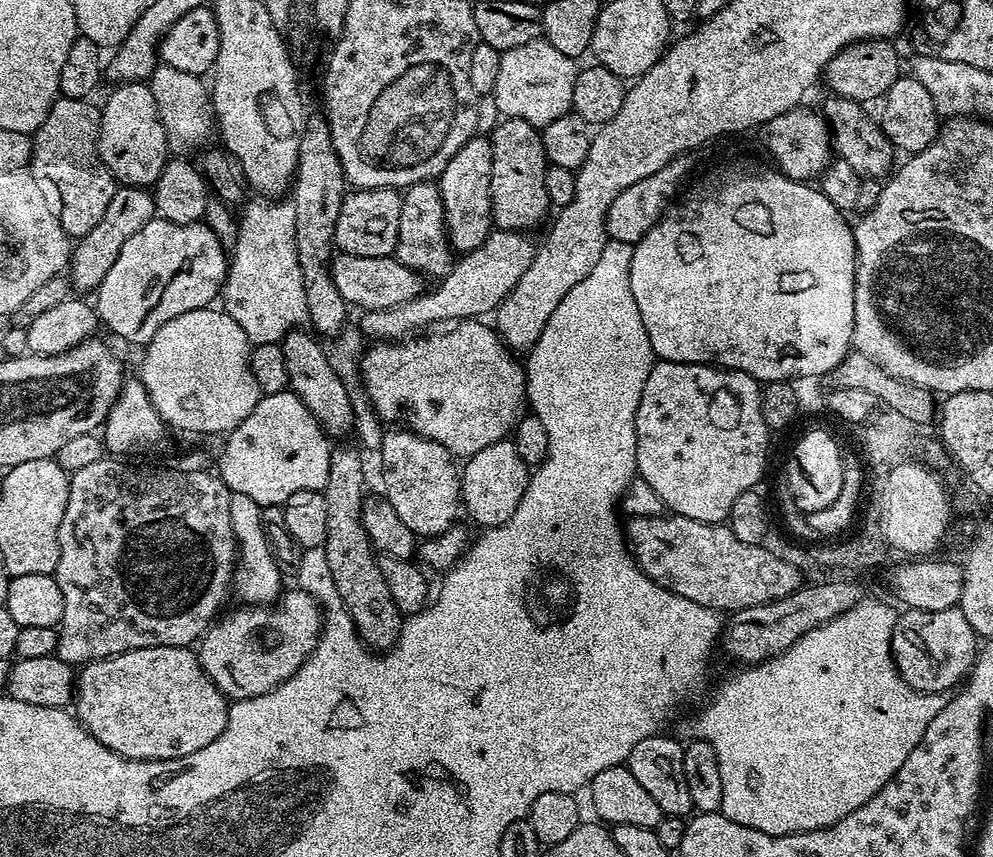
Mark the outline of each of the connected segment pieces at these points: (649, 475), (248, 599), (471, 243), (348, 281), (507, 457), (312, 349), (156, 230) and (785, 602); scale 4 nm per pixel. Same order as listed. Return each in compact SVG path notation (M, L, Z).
M657 359L650 370L650 378L646 378L646 386L642 386L642 398L638 402L636 415L636 470L639 479L650 482L650 487L662 498L665 509L669 513L694 518L707 524L722 524L727 521L730 506L738 499L738 494L746 494L757 487L756 483L764 476L764 467L768 464L768 436L770 430L762 418L760 405L761 385L752 376L737 372L730 368L717 368L711 364L675 364L669 360Z
M232 493L230 498L230 526L234 526L236 539L236 571L232 574L231 591L240 599L244 606L271 606L280 599L280 575L282 569L272 554L272 547L268 545L266 534L262 530L260 521L261 505L254 502L254 498L246 498L246 494Z
M477 134L464 143L462 150L458 150L458 154L450 158L450 162L446 162L446 170L442 170L438 177L444 207L444 225L453 253L463 254L470 250L478 250L478 246L482 246L482 242L486 242L486 238L494 230L490 194L493 166L492 141L487 135Z
M337 251L331 257L333 282L342 299L348 306L360 308L364 312L386 310L394 306L402 306L402 302L410 302L425 291L426 280L419 272L410 270L395 255L366 258L362 254L350 254Z
M511 439L494 442L494 446L486 446L486 450L478 450L478 454L467 457L463 461L460 477L460 499L465 513L469 512L480 523L481 529L493 528L518 508L518 502L528 485L529 465L518 458L518 450Z
M306 330L288 332L279 342L282 354L286 358L288 388L303 402L306 410L314 414L314 418L329 437L344 436L347 432L353 431L355 422L350 397L346 394L346 387L337 374L334 374L334 369L327 360L325 345L318 344L317 337L311 331L304 331Z
M153 218L126 241L122 254L96 289L94 307L99 323L128 344L146 346L170 318L209 307L221 295L229 257L207 224L175 224Z
M828 580L825 584L805 583L798 590L782 598L731 613L720 633L719 651L724 651L732 660L744 660L740 662L759 662L770 656L781 656L793 642L802 638L802 634L806 634L811 628L817 628L820 624L825 624L828 620L833 620L835 616L845 612L853 604L865 599L865 596L864 584L860 580Z

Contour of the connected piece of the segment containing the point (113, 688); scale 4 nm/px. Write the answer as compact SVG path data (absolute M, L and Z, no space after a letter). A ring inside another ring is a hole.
M154 646L130 650L105 660L92 660L79 669L74 693L74 715L102 746L128 760L173 760L202 746L210 746L228 721L229 701L202 670L200 657L191 647Z

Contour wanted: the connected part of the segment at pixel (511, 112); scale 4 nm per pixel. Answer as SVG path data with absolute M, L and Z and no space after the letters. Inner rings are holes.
M543 38L534 42L526 42L526 46L514 46L514 50L506 50L500 54L498 62L498 82L494 82L491 96L497 103L499 115L504 118L522 118L522 122L530 122L535 128L543 130L554 118L562 118L562 114L572 111L574 98L574 82L578 64L573 57L554 50L550 42Z

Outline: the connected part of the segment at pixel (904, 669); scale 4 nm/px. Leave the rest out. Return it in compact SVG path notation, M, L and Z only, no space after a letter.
M959 606L950 610L910 608L901 611L896 617L892 631L892 657L900 677L914 690L944 694L947 688L955 689L972 671L977 655L976 631L970 622L966 622L966 614L962 614Z

